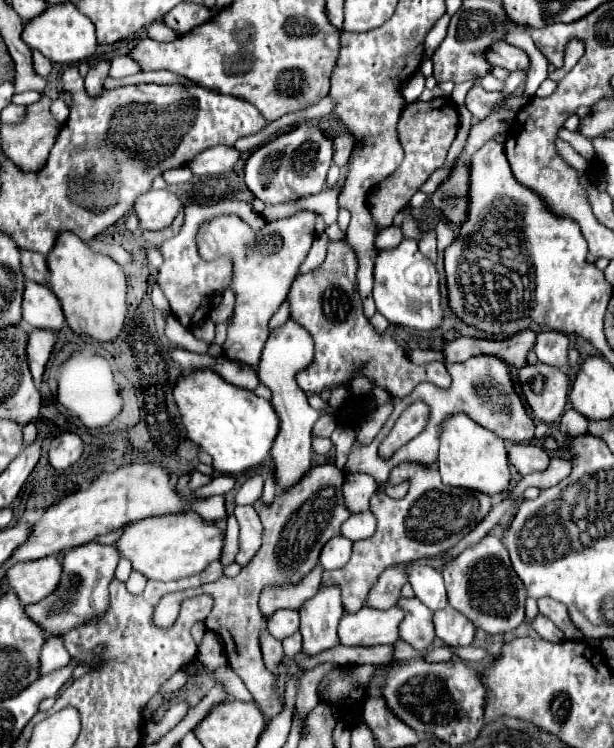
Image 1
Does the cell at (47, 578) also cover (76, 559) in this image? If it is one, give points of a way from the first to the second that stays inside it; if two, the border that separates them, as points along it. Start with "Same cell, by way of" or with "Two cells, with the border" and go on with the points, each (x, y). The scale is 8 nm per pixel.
Two cells, with the border (25, 606), (39, 603), (57, 589), (57, 584), (61, 583), (61, 572), (63, 572), (61, 557)

